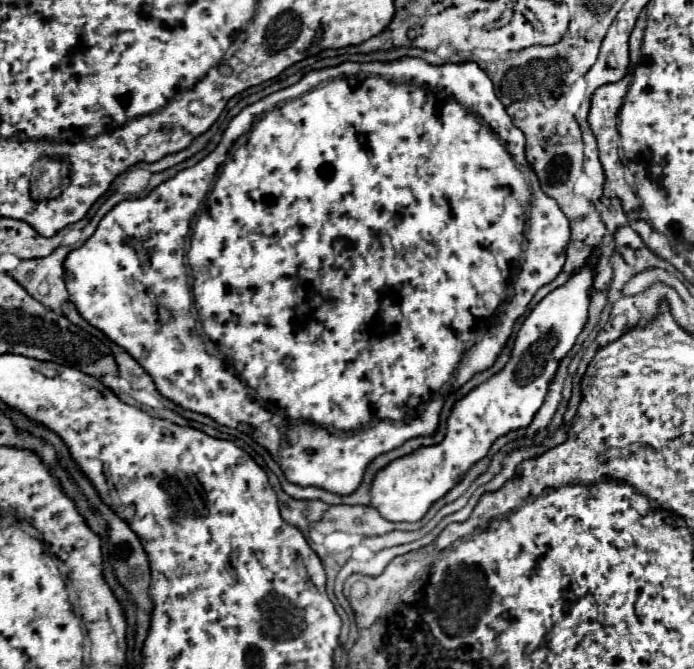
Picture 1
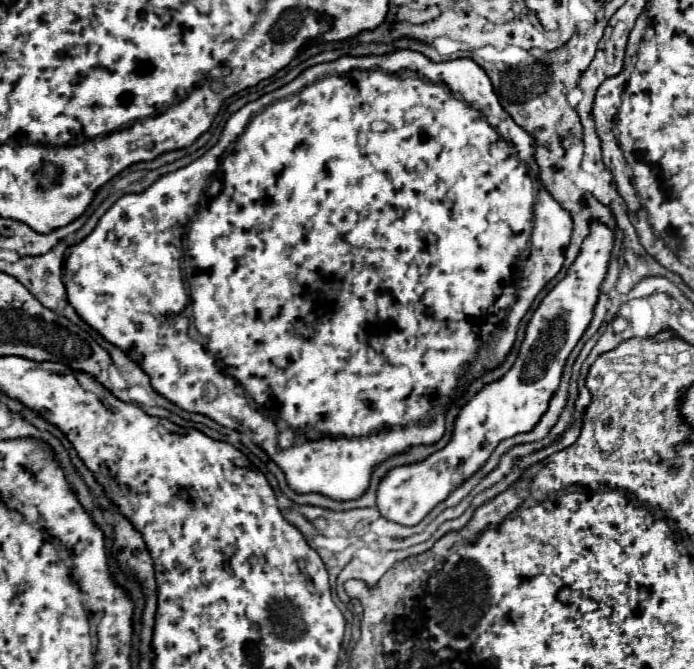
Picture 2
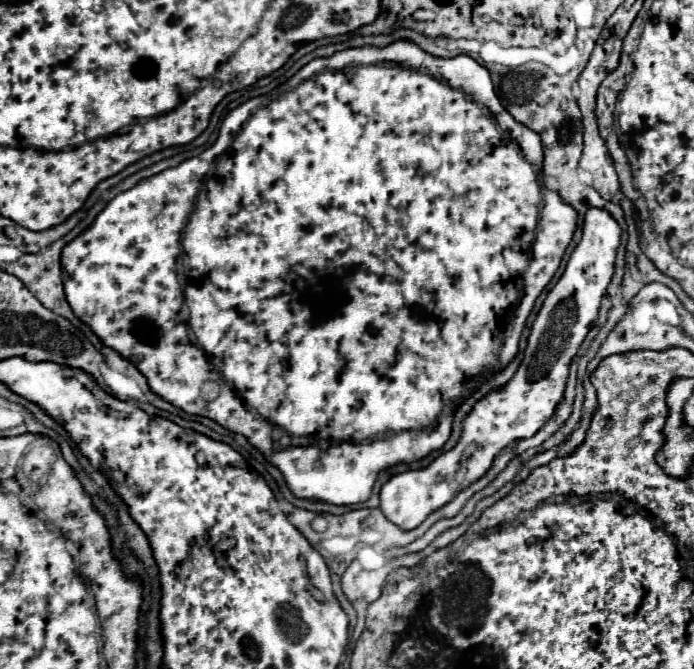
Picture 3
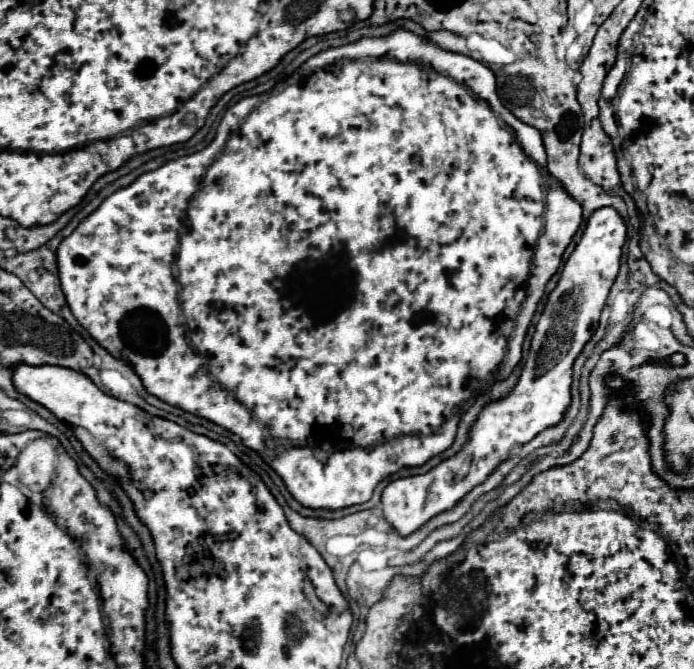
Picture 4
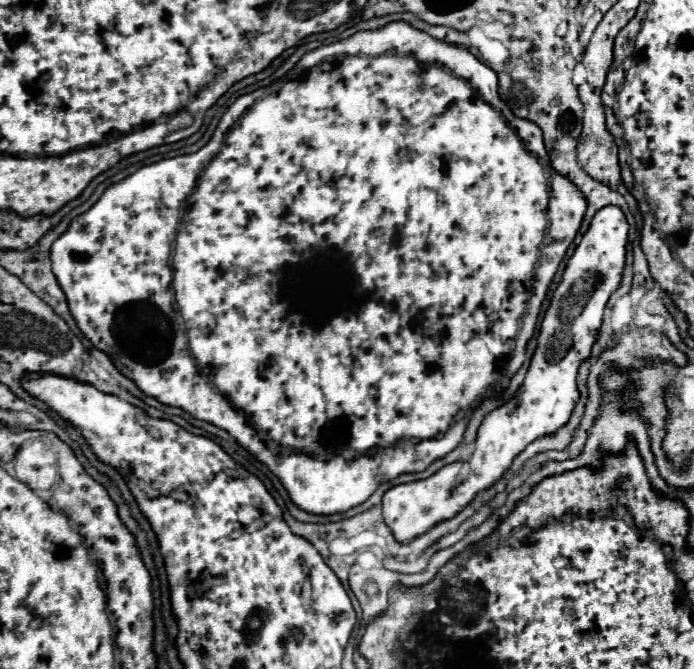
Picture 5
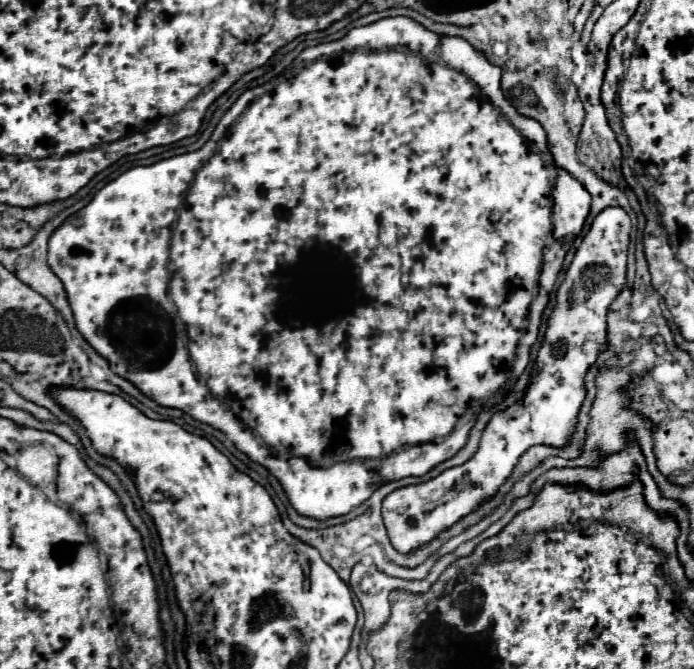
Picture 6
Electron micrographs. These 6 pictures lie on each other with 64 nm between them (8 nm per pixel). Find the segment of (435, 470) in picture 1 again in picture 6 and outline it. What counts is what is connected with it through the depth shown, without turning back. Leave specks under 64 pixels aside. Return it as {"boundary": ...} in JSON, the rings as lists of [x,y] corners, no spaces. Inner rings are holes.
{"boundary":[[[606,208],[594,218],[562,286],[558,288],[558,302],[548,320],[548,330],[532,370],[528,392],[520,402],[492,416],[482,434],[478,452],[462,466],[448,468],[424,484],[398,488],[384,498],[382,518],[388,538],[400,554],[410,554],[426,546],[440,532],[474,512],[486,498],[492,498],[528,448],[536,444],[562,448],[570,442],[570,436],[578,424],[580,406],[586,398],[586,372],[596,364],[598,354],[608,348],[608,308],[626,288],[630,228],[630,216],[622,208]]]}

